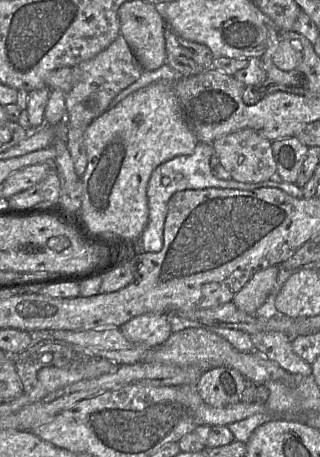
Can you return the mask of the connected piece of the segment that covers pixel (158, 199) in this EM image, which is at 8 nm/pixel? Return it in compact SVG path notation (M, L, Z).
M199 142L191 155L182 155L174 157L161 165L159 165L153 172L148 182L147 197L149 207L148 223L142 234L141 252L159 252L163 247L164 226L168 212L168 202L170 198L179 191L183 190L197 190L205 188L221 188L221 189L238 189L238 190L254 190L259 188L271 187L277 188L288 195L301 198L302 189L295 183L286 182L272 182L270 180L262 181L260 183L245 183L238 182L233 179L221 180L213 176L210 166L210 158L214 153L213 145L209 143Z

